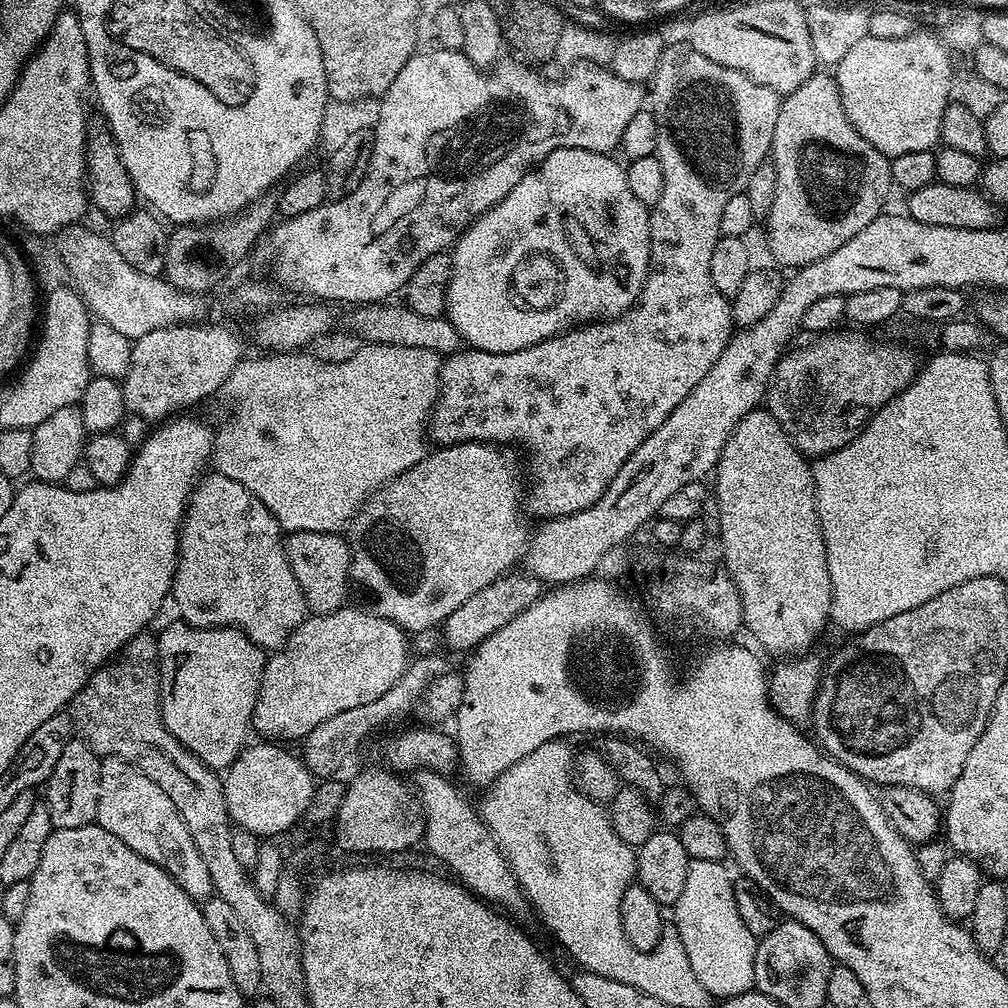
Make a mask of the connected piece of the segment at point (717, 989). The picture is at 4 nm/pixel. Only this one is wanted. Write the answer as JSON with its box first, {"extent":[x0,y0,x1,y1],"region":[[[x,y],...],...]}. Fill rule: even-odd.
{"extent":[674,859,758,998],"region":[[[689,859],[686,882],[674,905],[674,927],[682,938],[682,946],[686,946],[686,958],[690,958],[694,974],[698,974],[698,982],[714,998],[753,991],[754,954],[758,943],[758,937],[746,930],[738,914],[732,885],[734,876],[724,866],[718,860]]]}

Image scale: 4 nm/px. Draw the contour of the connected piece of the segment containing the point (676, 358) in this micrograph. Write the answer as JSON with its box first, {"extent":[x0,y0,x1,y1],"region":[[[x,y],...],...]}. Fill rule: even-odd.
{"extent":[430,43,781,518],"region":[[[669,43],[665,47],[658,70],[652,75],[650,81],[650,110],[654,114],[654,122],[658,122],[658,142],[656,143],[656,155],[662,162],[662,198],[651,208],[648,217],[650,226],[650,258],[648,259],[648,277],[644,283],[644,289],[640,291],[640,298],[636,301],[629,312],[618,316],[614,320],[601,320],[591,324],[585,324],[571,332],[564,332],[560,336],[551,336],[549,340],[538,342],[529,348],[514,350],[506,354],[494,354],[493,352],[477,352],[475,350],[457,350],[447,357],[440,365],[440,386],[436,398],[436,406],[430,417],[430,436],[440,446],[449,444],[465,444],[466,442],[478,442],[479,444],[494,444],[497,446],[515,446],[517,449],[528,451],[529,460],[526,460],[526,472],[532,475],[532,493],[527,493],[526,504],[532,507],[532,512],[539,518],[555,518],[569,516],[575,512],[586,510],[602,498],[604,491],[610,486],[610,482],[622,470],[626,458],[670,418],[674,406],[710,374],[710,366],[722,358],[722,350],[726,350],[728,341],[734,335],[732,322],[732,306],[729,297],[724,296],[714,286],[714,278],[710,278],[710,254],[714,246],[721,238],[720,219],[722,210],[730,198],[741,195],[747,189],[750,182],[750,174],[758,170],[760,164],[769,159],[774,138],[774,126],[778,126],[778,114],[780,113],[781,97],[774,90],[766,86],[758,86],[746,74],[738,70],[730,70],[730,66],[718,66],[718,62],[710,62],[710,58],[698,54],[691,44]]]}

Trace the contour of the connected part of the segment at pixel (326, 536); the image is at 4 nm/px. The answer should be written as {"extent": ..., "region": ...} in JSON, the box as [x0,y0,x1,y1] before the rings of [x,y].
{"extent":[284,532,352,616],"region":[[[294,532],[285,539],[284,549],[290,562],[290,570],[294,570],[294,578],[298,578],[298,586],[302,586],[302,594],[308,603],[309,613],[321,616],[336,612],[345,607],[344,600],[350,596],[350,562],[352,552],[348,549],[347,539],[334,532]]]}

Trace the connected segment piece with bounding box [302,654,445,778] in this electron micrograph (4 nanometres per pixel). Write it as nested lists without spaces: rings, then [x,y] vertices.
[[[424,654],[415,657],[407,671],[386,693],[365,706],[354,706],[353,709],[344,710],[334,717],[322,722],[306,736],[302,742],[304,752],[302,759],[307,768],[318,778],[330,778],[337,775],[342,764],[348,756],[354,753],[358,746],[376,729],[400,719],[406,715],[423,696],[425,689],[445,671],[444,664],[439,660],[439,655]]]

